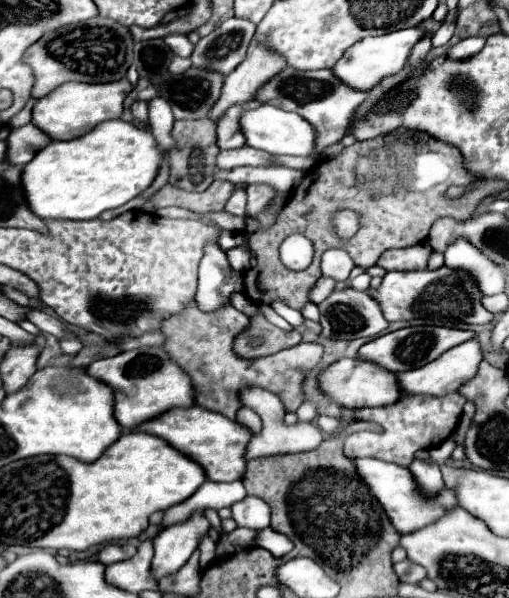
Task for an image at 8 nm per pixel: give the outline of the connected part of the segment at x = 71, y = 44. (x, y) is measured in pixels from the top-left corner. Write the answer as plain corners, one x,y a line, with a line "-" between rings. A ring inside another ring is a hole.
92,17
88,21
66,25
54,31
44,33
34,45
24,53
24,63
32,69
34,85
32,99
40,99
50,93
54,87
66,81
84,81
84,83
112,83
124,79
124,73
134,59
134,39
128,27
114,23
114,19

